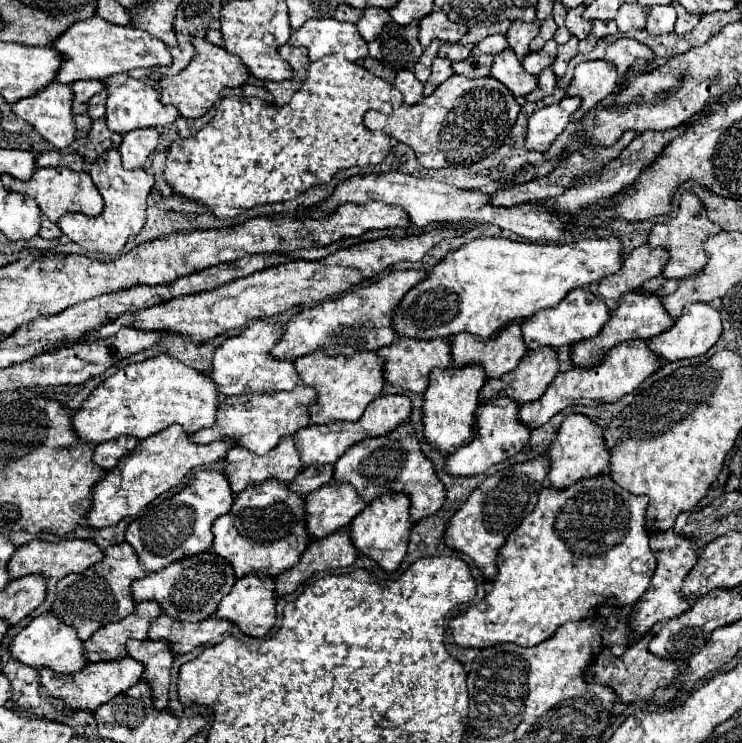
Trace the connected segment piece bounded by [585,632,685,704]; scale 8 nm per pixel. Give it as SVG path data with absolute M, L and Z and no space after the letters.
M645 634L639 642L635 642L629 650L625 650L623 656L619 658L613 658L609 654L609 648L603 648L597 658L593 658L589 670L585 672L585 680L591 680L591 682L597 682L597 684L605 684L609 688L613 688L613 692L617 694L617 702L621 704L633 704L633 702L639 702L639 700L651 700L653 694L659 690L659 688L665 688L669 686L671 682L679 686L679 680L677 680L677 674L679 674L679 668L685 664L685 662L671 662L671 660L661 660L653 654L647 652L647 644L649 640L653 638L653 634Z

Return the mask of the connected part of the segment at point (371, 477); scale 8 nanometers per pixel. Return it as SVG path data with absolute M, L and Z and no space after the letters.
M409 422L379 438L365 438L351 446L337 462L333 478L355 486L357 494L369 504L383 492L403 492L411 498L411 518L421 520L435 514L445 502L445 488L439 482L431 460L421 452L415 430Z

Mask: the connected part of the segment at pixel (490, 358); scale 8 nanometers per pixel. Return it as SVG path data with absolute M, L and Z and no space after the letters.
M521 320L511 322L509 326L505 326L503 330L499 330L495 336L491 338L477 338L473 334L461 332L457 336L451 338L451 360L453 366L463 368L463 366L471 366L471 364L479 364L485 370L487 378L501 378L503 374L511 372L513 368L517 368L517 364L521 362L521 358L527 354L527 346L521 338Z

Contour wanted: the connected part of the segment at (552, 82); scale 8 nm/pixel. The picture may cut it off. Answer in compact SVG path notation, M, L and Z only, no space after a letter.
M545 68L545 70L539 74L539 86L537 86L541 98L551 96L553 90L555 90L555 86L557 86L557 80L555 80L555 76L553 76L553 70L551 70L551 68Z

